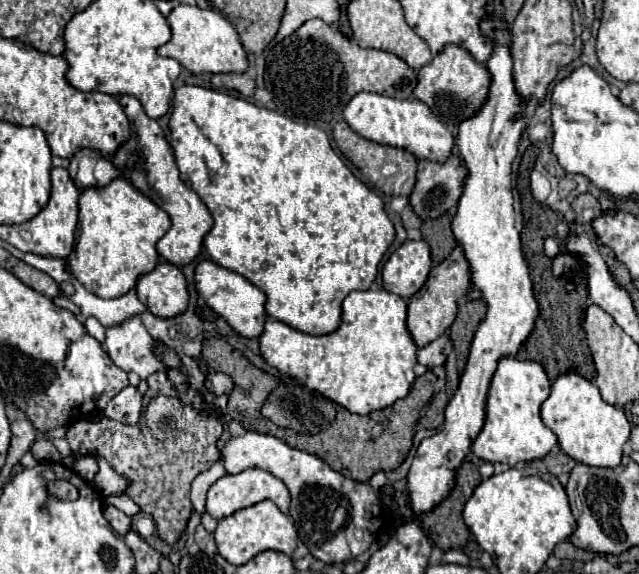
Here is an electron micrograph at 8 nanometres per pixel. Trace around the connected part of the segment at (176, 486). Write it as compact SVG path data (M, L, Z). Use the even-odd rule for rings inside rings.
M166 369L152 373L148 377L148 385L150 389L144 395L142 417L136 425L122 425L102 417L100 421L78 421L68 427L66 439L72 447L72 455L64 457L62 463L66 467L72 465L74 455L104 455L112 469L128 479L124 493L136 505L142 505L144 513L154 517L156 529L166 543L176 543L192 513L192 479L220 459L216 441L222 435L224 423L218 417L210 417L208 413L200 413L192 405L182 403Z

